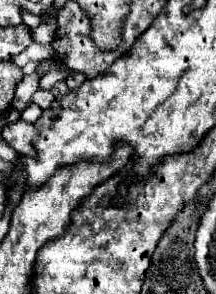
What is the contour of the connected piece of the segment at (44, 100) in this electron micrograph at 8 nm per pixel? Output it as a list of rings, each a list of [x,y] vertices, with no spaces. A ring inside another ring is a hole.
[[[38,88],[38,90],[36,90],[36,94],[34,94],[34,104],[38,104],[42,110],[44,110],[44,108],[48,108],[48,106],[52,104],[52,100],[54,100],[54,94],[52,94],[52,90]]]

